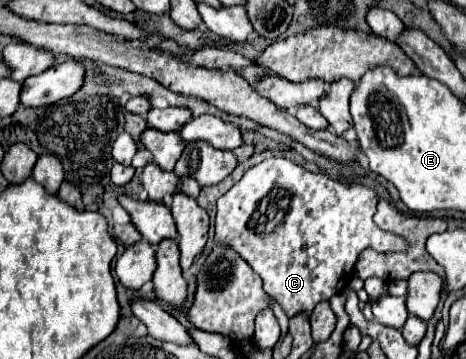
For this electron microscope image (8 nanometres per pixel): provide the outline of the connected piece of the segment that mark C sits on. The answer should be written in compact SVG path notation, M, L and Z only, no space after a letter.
M271 158L271 160L263 160L261 164L249 168L245 172L245 176L225 196L219 198L219 202L217 202L217 222L215 222L215 242L223 242L223 244L235 248L235 252L239 252L249 262L249 266L263 278L263 290L283 306L283 310L285 310L285 314L289 318L293 318L297 314L307 314L309 316L313 312L313 308L321 300L329 300L331 296L335 296L335 294L345 290L349 276L353 276L355 262L357 262L359 254L365 248L375 248L377 252L393 252L393 250L401 250L403 252L403 248L407 248L407 244L403 244L403 240L399 240L399 236L391 236L389 232L383 232L381 228L375 226L373 214L375 214L377 202L379 202L379 196L377 196L377 192L373 188L367 188L363 184L347 184L343 180L331 180L323 172L313 174L313 172L305 170L303 166L295 164L289 158Z

